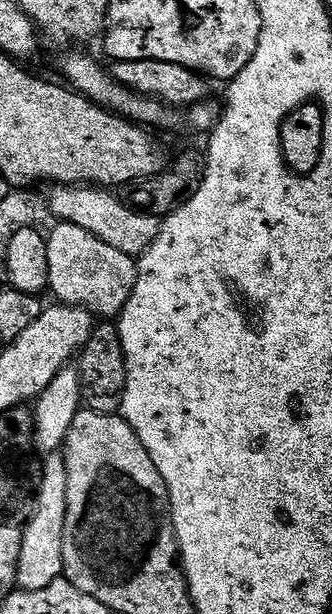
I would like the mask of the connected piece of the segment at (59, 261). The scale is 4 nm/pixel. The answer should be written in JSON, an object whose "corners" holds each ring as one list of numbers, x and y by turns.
{"corners":[[64,222,56,226,47,236,48,291,54,292,60,303,87,308,98,317,120,316,137,281,137,260,123,254,123,250,115,250,115,246,107,246,107,242,79,226]]}

